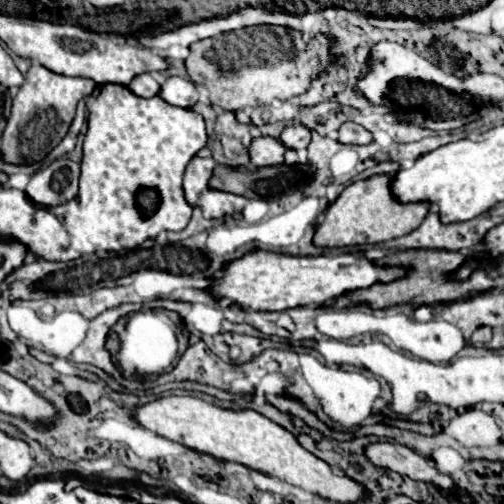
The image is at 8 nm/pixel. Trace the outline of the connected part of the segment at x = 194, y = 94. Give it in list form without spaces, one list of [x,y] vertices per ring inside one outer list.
[[[173,76],[167,78],[167,82],[161,86],[159,94],[167,104],[179,106],[179,108],[193,108],[199,102],[199,90],[191,80]]]

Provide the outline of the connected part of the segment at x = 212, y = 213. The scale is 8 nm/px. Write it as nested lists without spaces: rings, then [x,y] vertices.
[[[207,188],[199,194],[197,206],[203,210],[205,218],[223,218],[235,212],[241,212],[245,206],[245,198],[229,192],[217,192],[213,188]]]

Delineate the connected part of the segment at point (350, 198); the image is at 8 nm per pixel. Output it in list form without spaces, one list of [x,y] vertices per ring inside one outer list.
[[[375,174],[367,180],[349,184],[327,208],[323,222],[317,226],[313,242],[321,248],[341,248],[353,244],[379,244],[413,232],[429,214],[429,202],[399,202],[391,190],[393,180],[395,174]]]

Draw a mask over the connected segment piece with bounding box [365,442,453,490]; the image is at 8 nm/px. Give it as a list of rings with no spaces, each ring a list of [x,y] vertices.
[[[373,442],[365,446],[365,456],[371,460],[371,464],[379,468],[387,468],[391,472],[409,476],[413,480],[433,482],[443,486],[445,490],[453,490],[453,482],[447,474],[437,472],[437,468],[429,466],[427,460],[413,452],[411,448],[405,448],[397,442]]]

